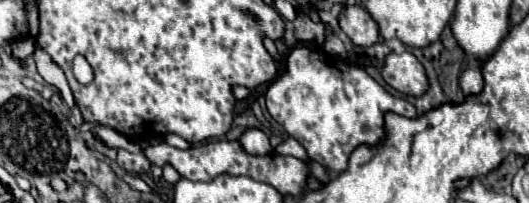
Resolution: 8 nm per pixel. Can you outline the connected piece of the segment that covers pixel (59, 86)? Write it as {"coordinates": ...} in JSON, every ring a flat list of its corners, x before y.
{"coordinates":[[35,47,33,57,37,61,37,71,41,73,41,77,61,93,63,101,69,108,73,108,75,99,63,71,59,71,59,67,55,67,55,63,51,63,51,59,47,59,47,55,43,55,43,51,39,51,39,47]]}

